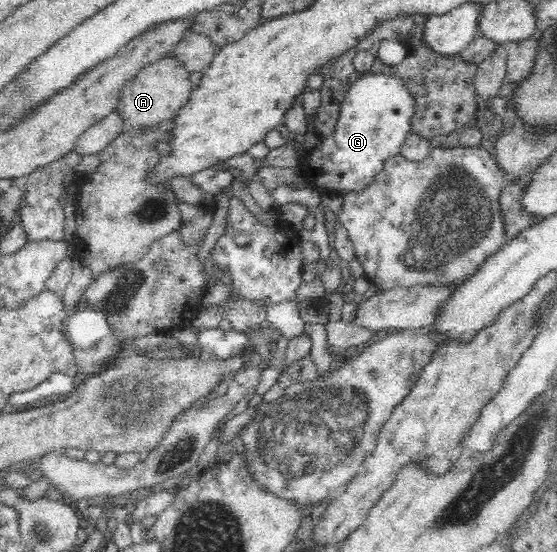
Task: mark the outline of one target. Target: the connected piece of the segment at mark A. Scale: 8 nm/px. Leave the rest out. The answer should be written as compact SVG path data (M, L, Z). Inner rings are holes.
M168 55L141 69L124 86L116 111L122 116L126 128L153 127L164 119L173 118L178 109L188 103L191 91L190 72L178 58Z

